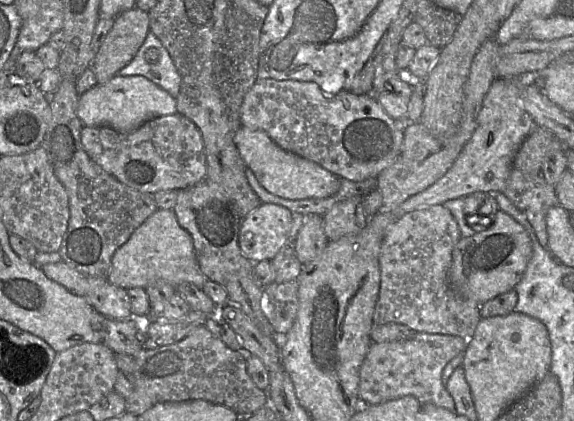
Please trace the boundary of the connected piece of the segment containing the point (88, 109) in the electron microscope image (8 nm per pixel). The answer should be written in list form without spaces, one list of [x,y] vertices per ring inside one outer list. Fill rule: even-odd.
[[[122,76],[97,84],[78,97],[76,112],[87,127],[109,126],[130,133],[153,118],[177,113],[176,98],[144,76]]]

